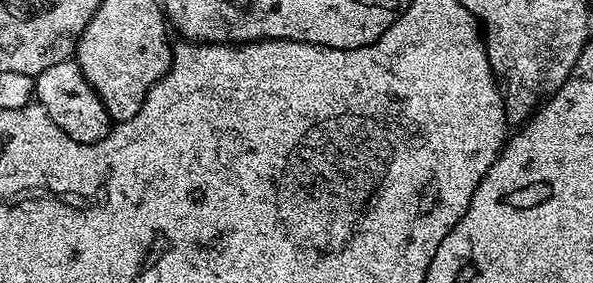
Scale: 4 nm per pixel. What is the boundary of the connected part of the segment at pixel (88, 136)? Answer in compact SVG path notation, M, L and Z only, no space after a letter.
M75 59L57 62L55 66L50 66L50 70L38 74L34 78L34 100L41 104L46 114L50 114L54 126L58 126L79 144L93 144L106 138L114 124L108 116L106 106L90 86L90 82L86 82Z

